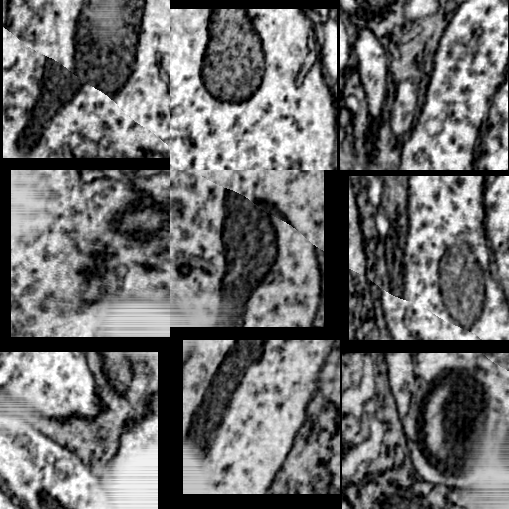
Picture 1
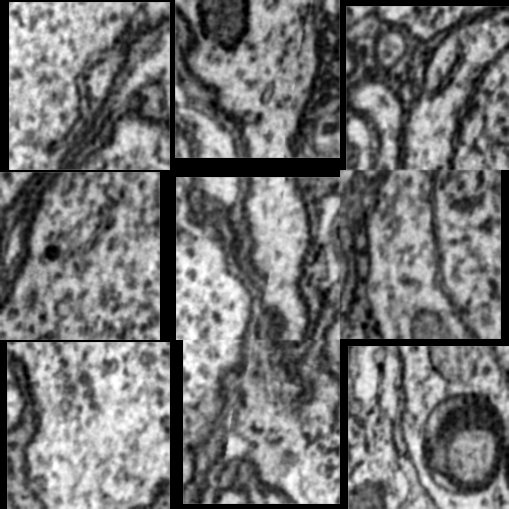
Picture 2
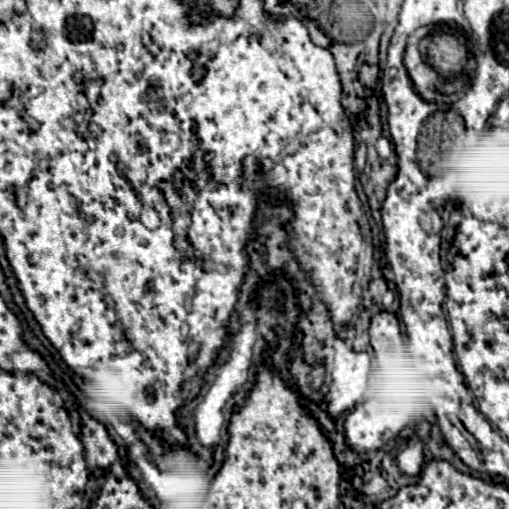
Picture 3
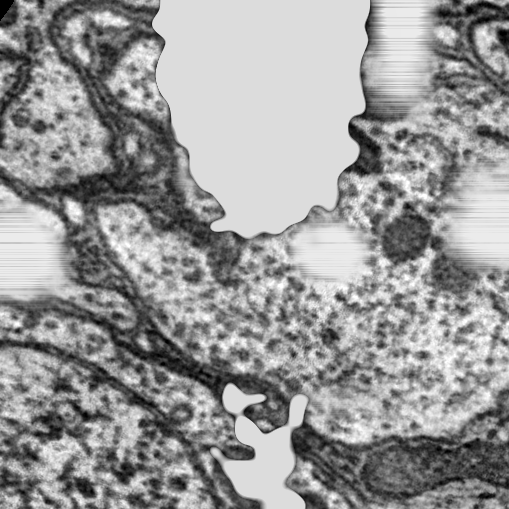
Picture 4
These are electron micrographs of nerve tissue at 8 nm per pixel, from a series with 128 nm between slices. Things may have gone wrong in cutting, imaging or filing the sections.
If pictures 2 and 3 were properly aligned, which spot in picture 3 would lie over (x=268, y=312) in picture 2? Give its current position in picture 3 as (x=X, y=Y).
(x=262, y=216)

